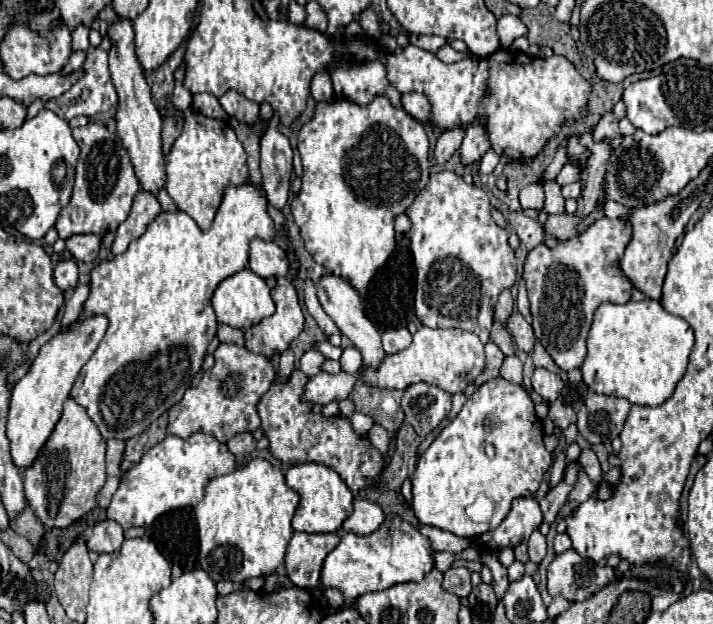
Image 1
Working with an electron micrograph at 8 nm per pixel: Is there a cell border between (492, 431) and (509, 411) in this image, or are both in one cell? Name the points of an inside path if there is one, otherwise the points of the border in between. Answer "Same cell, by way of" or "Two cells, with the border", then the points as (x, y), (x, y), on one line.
Same cell, by way of (506, 428)

